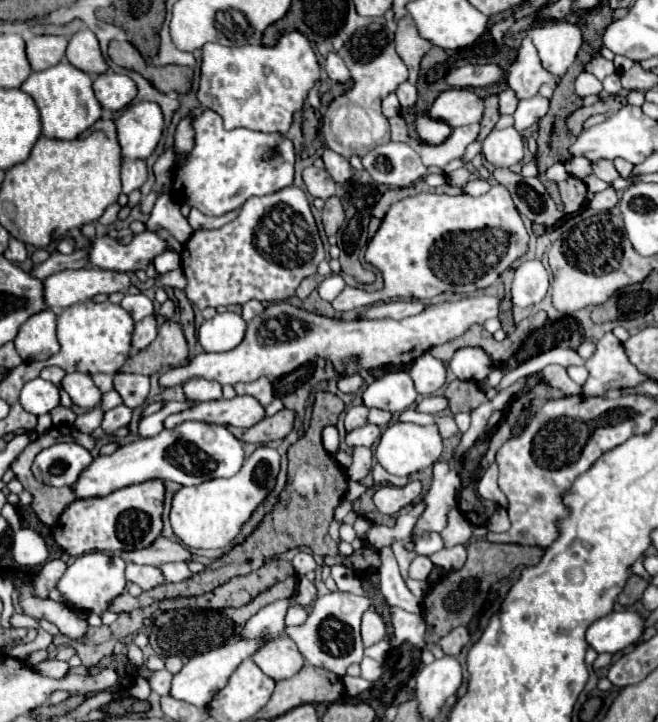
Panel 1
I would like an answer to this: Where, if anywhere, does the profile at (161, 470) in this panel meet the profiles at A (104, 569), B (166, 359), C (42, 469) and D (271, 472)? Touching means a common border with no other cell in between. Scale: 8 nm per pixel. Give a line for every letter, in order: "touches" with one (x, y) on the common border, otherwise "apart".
A: apart
B: apart
C: touches (81, 471)
D: touches (219, 477)

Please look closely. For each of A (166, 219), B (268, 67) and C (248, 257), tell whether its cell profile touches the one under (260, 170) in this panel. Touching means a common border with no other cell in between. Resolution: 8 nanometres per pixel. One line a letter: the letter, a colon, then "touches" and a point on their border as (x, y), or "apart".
A: touches (175, 198)
B: touches (240, 127)
C: touches (264, 194)

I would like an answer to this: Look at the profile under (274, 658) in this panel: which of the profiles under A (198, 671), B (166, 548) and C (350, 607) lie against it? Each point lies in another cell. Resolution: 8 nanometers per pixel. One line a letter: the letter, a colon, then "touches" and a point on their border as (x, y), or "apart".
A: touches (261, 646)
B: apart
C: touches (297, 647)

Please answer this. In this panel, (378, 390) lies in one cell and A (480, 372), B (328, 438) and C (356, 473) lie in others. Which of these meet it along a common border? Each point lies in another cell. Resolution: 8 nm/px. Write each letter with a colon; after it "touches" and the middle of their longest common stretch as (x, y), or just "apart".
A: apart
B: apart
C: apart

